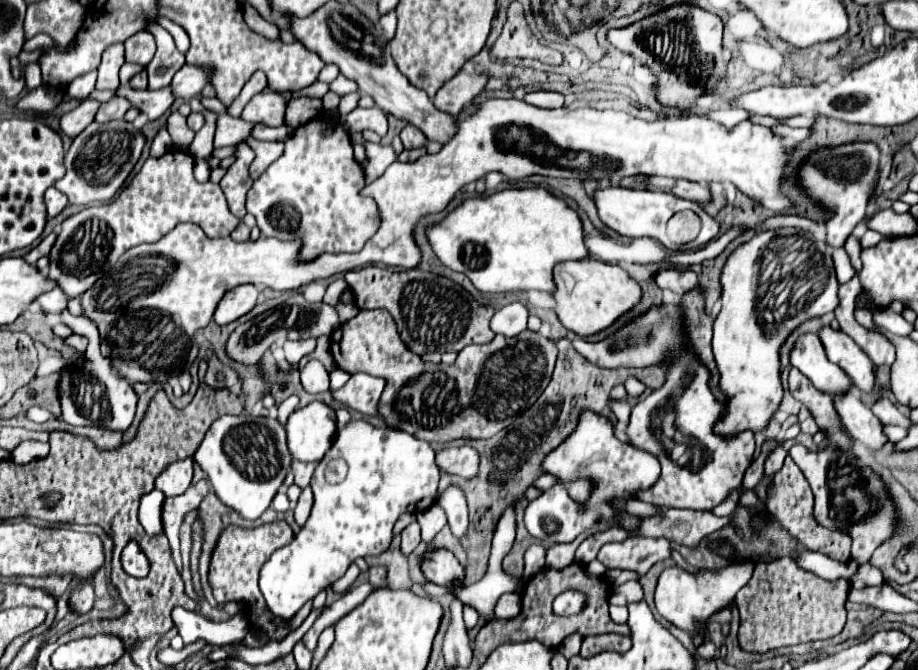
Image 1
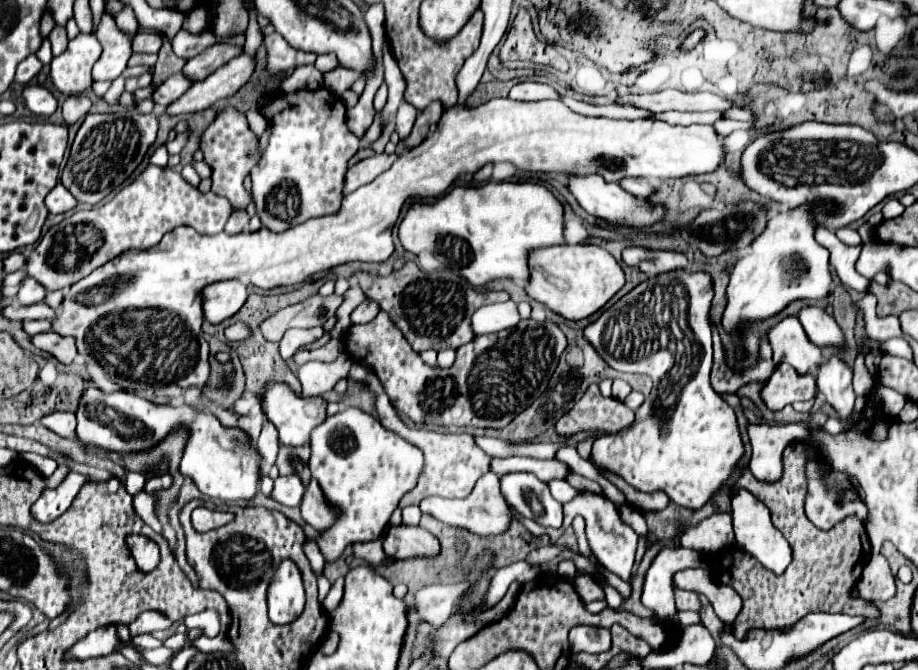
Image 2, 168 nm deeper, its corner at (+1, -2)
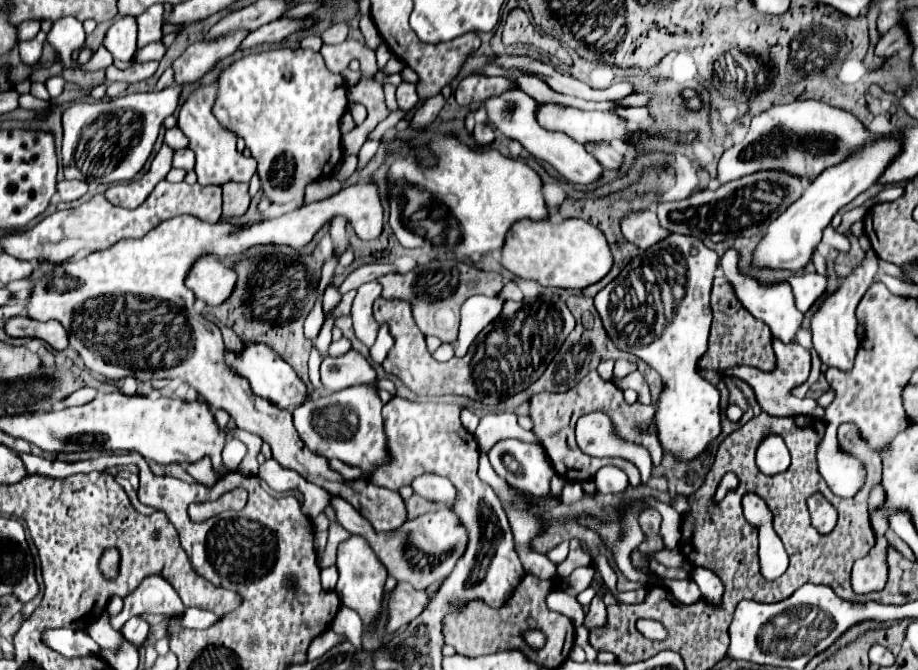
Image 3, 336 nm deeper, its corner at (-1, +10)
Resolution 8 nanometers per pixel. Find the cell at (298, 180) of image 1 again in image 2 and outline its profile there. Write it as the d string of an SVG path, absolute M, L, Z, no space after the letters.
M327 87L319 89L299 89L293 93L277 93L267 97L259 95L253 103L253 109L261 113L271 129L269 143L261 153L261 159L251 169L253 179L253 199L261 223L271 231L285 231L297 223L303 223L313 217L331 215L337 211L343 197L343 179L347 171L347 161L359 149L359 137L355 137L345 123L345 103L341 97L331 93Z

